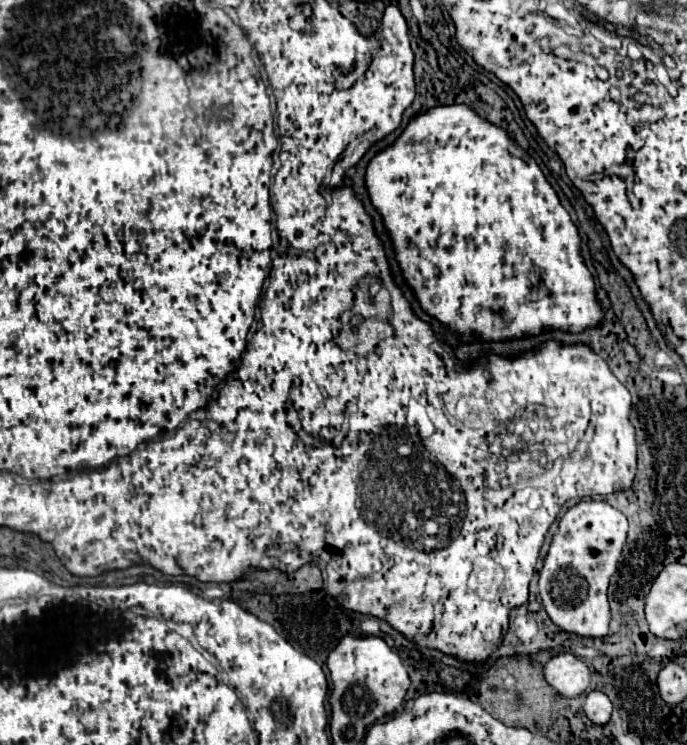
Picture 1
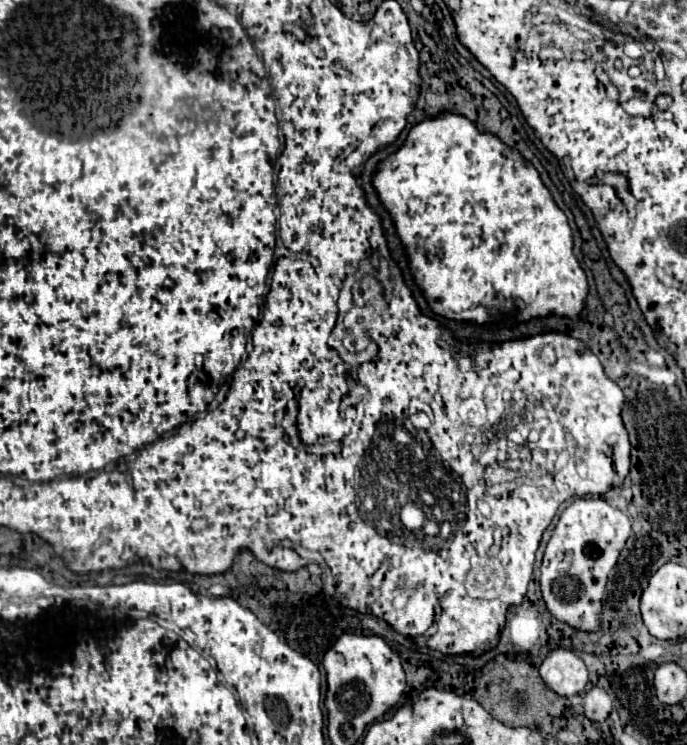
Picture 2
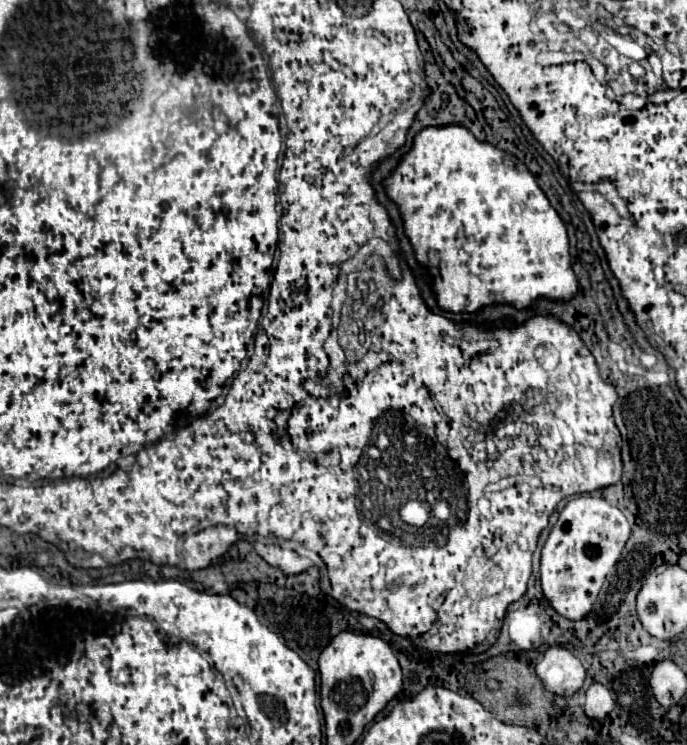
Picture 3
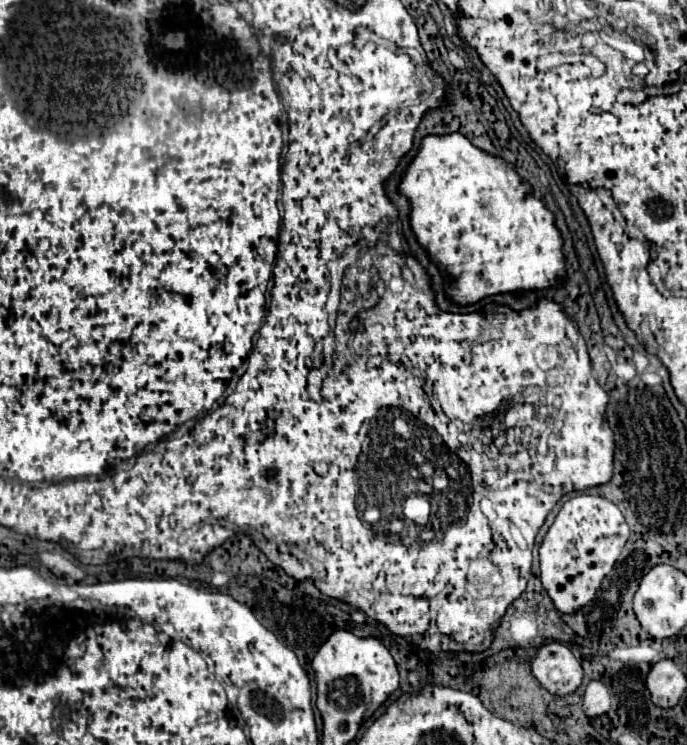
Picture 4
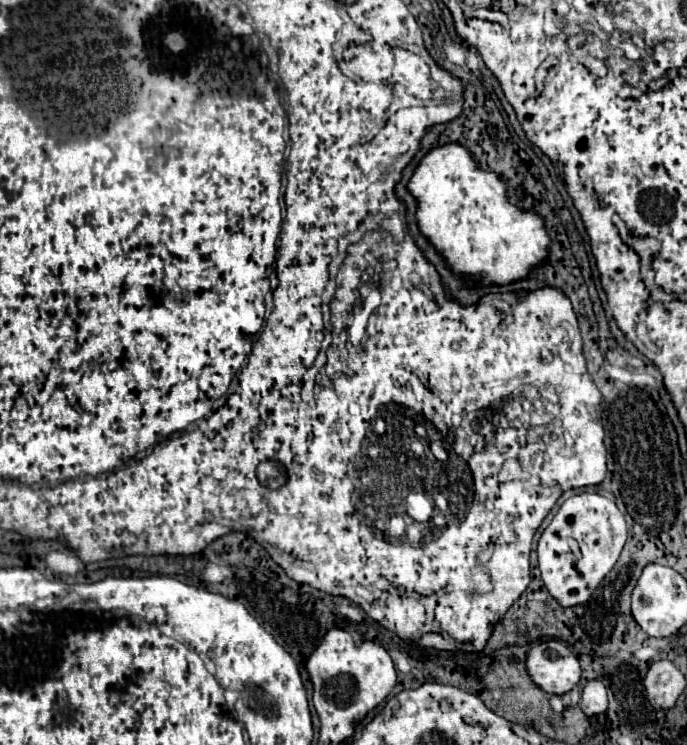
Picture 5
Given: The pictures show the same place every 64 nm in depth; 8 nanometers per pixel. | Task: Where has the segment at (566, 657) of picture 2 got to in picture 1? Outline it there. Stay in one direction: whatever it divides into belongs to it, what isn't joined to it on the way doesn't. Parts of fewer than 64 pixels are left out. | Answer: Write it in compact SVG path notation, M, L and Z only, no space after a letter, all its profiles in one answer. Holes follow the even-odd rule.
M570 652L550 658L544 668L544 676L548 684L562 696L580 696L590 684L588 666Z

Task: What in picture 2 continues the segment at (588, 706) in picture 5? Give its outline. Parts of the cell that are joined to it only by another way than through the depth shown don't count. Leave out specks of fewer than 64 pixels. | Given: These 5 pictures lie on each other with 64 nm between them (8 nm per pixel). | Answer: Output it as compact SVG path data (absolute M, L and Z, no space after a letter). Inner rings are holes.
M594 686L586 692L586 696L584 696L586 718L590 718L592 722L604 722L608 718L610 710L612 710L612 700L602 688Z

